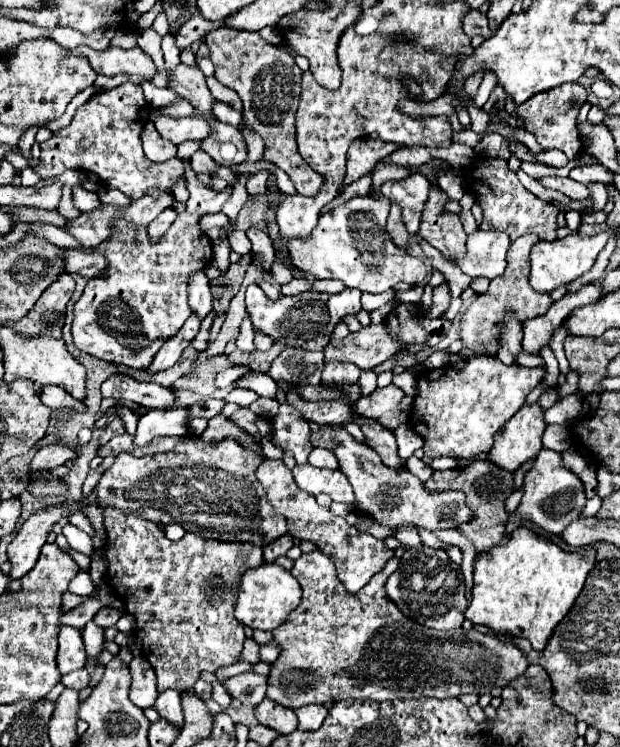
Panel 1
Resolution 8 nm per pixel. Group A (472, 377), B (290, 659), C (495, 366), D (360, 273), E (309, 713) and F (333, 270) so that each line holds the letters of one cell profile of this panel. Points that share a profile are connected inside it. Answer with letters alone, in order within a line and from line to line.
A C
B
D F
E

